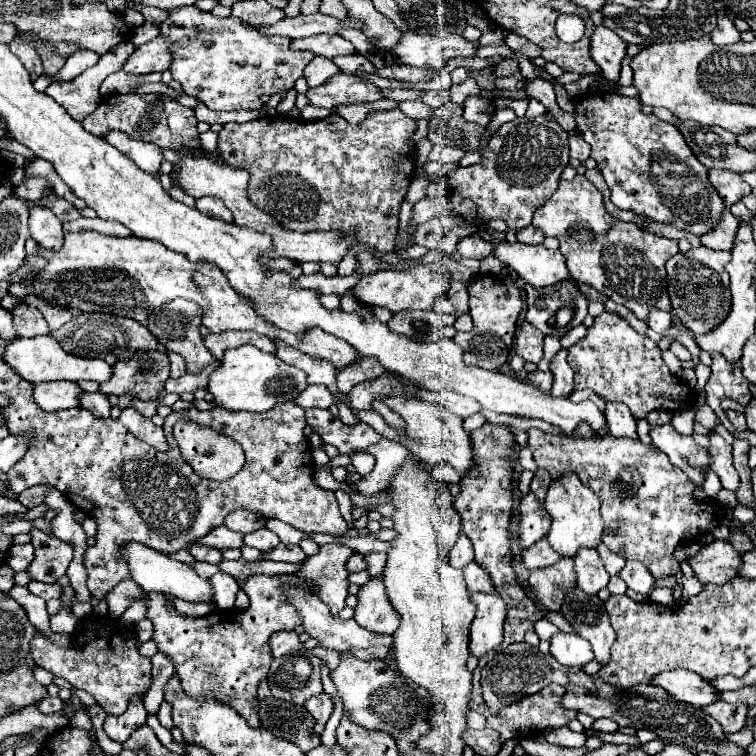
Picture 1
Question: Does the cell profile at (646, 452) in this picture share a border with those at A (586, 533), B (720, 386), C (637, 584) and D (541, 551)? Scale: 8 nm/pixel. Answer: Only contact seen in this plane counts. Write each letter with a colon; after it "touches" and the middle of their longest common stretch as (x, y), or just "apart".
A: touches (593, 492)
B: apart
C: touches (644, 565)
D: apart

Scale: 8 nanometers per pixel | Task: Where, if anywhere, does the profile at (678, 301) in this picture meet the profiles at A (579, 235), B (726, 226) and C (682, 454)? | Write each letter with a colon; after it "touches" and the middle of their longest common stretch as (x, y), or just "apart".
A: touches (666, 280)
B: touches (714, 248)
C: apart

